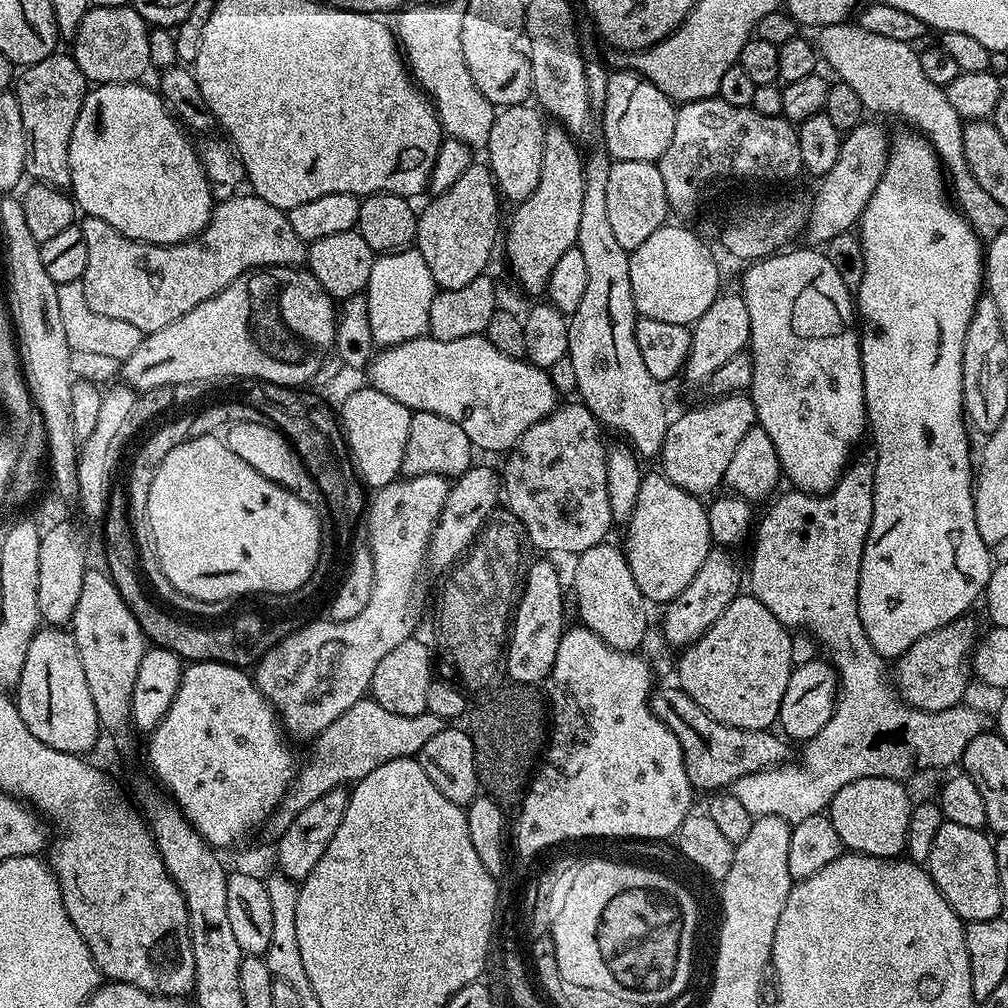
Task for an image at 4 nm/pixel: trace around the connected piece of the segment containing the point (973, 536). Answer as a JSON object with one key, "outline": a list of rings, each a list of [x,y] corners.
{"outline":[[[904,130],[908,132],[900,132],[897,136],[893,135],[890,140],[890,151],[888,153],[888,165],[882,174],[882,178],[878,182],[878,186],[874,186],[874,194],[870,194],[870,200],[866,202],[866,208],[862,210],[860,215],[860,222],[858,225],[858,233],[860,232],[860,256],[864,259],[864,273],[860,276],[860,289],[857,287],[854,292],[854,304],[858,309],[858,331],[860,334],[860,361],[862,362],[862,374],[864,375],[864,401],[866,402],[866,410],[868,411],[868,428],[870,429],[870,436],[872,432],[872,440],[876,443],[876,460],[874,459],[874,494],[872,495],[872,521],[870,522],[870,530],[868,537],[864,543],[864,553],[862,554],[862,566],[860,567],[860,585],[858,586],[858,594],[856,595],[856,609],[860,615],[861,624],[864,627],[866,638],[870,640],[870,646],[879,649],[882,642],[880,641],[880,620],[885,620],[888,623],[888,640],[892,644],[901,644],[900,646],[907,646],[912,644],[918,638],[922,638],[926,634],[930,634],[934,630],[938,630],[942,626],[946,626],[950,621],[957,620],[960,616],[965,615],[969,611],[968,608],[972,603],[979,601],[984,595],[984,588],[988,584],[988,579],[994,567],[994,559],[990,553],[990,545],[982,538],[982,534],[978,534],[978,526],[976,525],[976,498],[974,495],[974,462],[968,458],[968,432],[970,433],[969,425],[966,423],[964,415],[964,391],[962,390],[962,346],[966,344],[966,330],[970,326],[970,318],[974,314],[974,306],[980,301],[982,295],[982,285],[984,283],[984,254],[985,249],[982,247],[981,237],[976,235],[975,230],[972,229],[970,221],[964,216],[964,213],[959,208],[950,203],[949,189],[946,187],[946,172],[940,163],[940,157],[937,156],[932,145],[915,130]]]}

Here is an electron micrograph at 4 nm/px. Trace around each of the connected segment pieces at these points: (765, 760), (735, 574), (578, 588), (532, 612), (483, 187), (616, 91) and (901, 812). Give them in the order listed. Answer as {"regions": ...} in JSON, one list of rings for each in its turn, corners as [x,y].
{"regions":[[[[679,686],[657,687],[653,691],[651,701],[657,718],[676,735],[682,746],[686,774],[693,789],[700,791],[701,788],[704,794],[727,789],[738,778],[755,777],[756,772],[762,771],[763,768],[775,769],[789,763],[789,745],[775,731],[742,730],[726,726],[710,718],[710,714],[706,714],[706,710],[702,710],[702,706],[698,706],[698,702],[694,702],[694,698],[690,698],[690,694],[686,694]]],[[[713,546],[706,554],[706,562],[702,562],[702,566],[698,570],[698,574],[694,574],[694,579],[690,582],[690,586],[686,586],[686,590],[682,590],[682,594],[678,594],[678,598],[674,598],[663,609],[664,624],[662,623],[662,631],[664,640],[669,646],[687,646],[692,644],[702,633],[710,630],[710,626],[722,614],[722,610],[726,610],[726,606],[730,606],[730,602],[734,602],[734,598],[741,595],[740,580],[742,584],[742,572],[740,576],[740,564],[731,556],[729,549],[724,546]]],[[[605,542],[590,546],[590,550],[579,553],[575,560],[572,588],[576,591],[576,608],[580,611],[579,623],[614,646],[614,650],[636,652],[650,627],[649,605],[638,590],[638,582],[634,582],[634,574],[630,574],[627,555],[621,549],[619,552],[612,542]]],[[[536,559],[528,565],[528,574],[524,577],[524,586],[510,621],[510,635],[506,645],[508,680],[517,685],[536,686],[547,681],[548,671],[554,666],[554,658],[558,654],[558,642],[566,630],[564,588],[560,585],[560,572],[548,561],[551,559]]],[[[473,162],[466,174],[462,174],[462,178],[450,186],[450,190],[440,196],[432,196],[429,201],[418,212],[415,251],[426,258],[426,266],[430,266],[437,289],[459,290],[489,271],[492,251],[498,248],[498,237],[502,232],[502,200],[498,195],[496,179],[492,177],[492,169],[487,163]]],[[[613,71],[608,77],[606,102],[602,109],[604,115],[603,147],[613,161],[630,162],[659,161],[674,138],[674,122],[677,105],[654,82],[650,82],[641,72]]],[[[871,776],[858,778],[834,794],[826,815],[834,822],[834,830],[838,830],[838,838],[847,851],[889,858],[899,857],[905,851],[914,800],[902,785],[900,780]]]]}

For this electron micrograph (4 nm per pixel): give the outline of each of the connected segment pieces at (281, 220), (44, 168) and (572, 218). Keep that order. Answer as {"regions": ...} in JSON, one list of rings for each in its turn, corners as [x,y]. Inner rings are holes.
{"regions":[[[[237,194],[228,200],[219,201],[213,207],[212,217],[206,227],[181,244],[147,244],[141,240],[126,238],[126,234],[114,230],[110,222],[85,215],[78,227],[86,242],[86,268],[82,281],[87,305],[95,314],[130,322],[147,334],[162,330],[162,326],[170,326],[170,322],[182,318],[182,314],[190,314],[194,306],[214,298],[238,277],[257,268],[303,265],[306,260],[306,241],[294,234],[294,226],[290,226],[287,211],[270,206],[270,202],[260,196],[247,195]]],[[[57,50],[42,62],[27,65],[14,84],[14,95],[22,110],[22,130],[26,134],[26,162],[24,171],[32,180],[52,189],[67,189],[70,178],[70,134],[78,122],[78,110],[89,91],[78,62],[67,51]]],[[[545,127],[542,174],[538,174],[538,186],[534,186],[534,194],[530,194],[530,198],[515,205],[516,213],[509,224],[507,221],[502,252],[504,248],[508,255],[508,268],[524,292],[543,293],[548,287],[554,266],[558,266],[558,258],[562,258],[566,250],[576,247],[578,221],[584,201],[585,162],[576,144],[579,144],[577,137],[570,135],[564,128]]]]}

